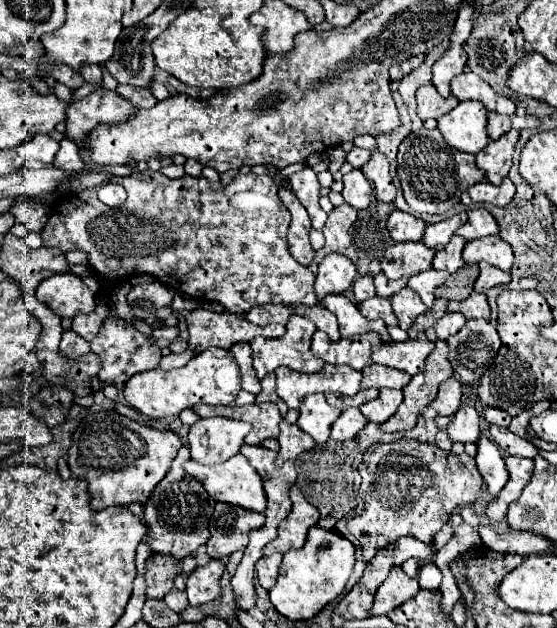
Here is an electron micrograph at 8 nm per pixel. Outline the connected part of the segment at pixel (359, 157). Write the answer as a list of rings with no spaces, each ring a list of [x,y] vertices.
[[[353,147],[351,153],[347,155],[347,161],[349,161],[353,167],[357,167],[357,169],[361,169],[369,159],[371,159],[371,151],[367,151],[367,149],[357,149],[357,147]]]

